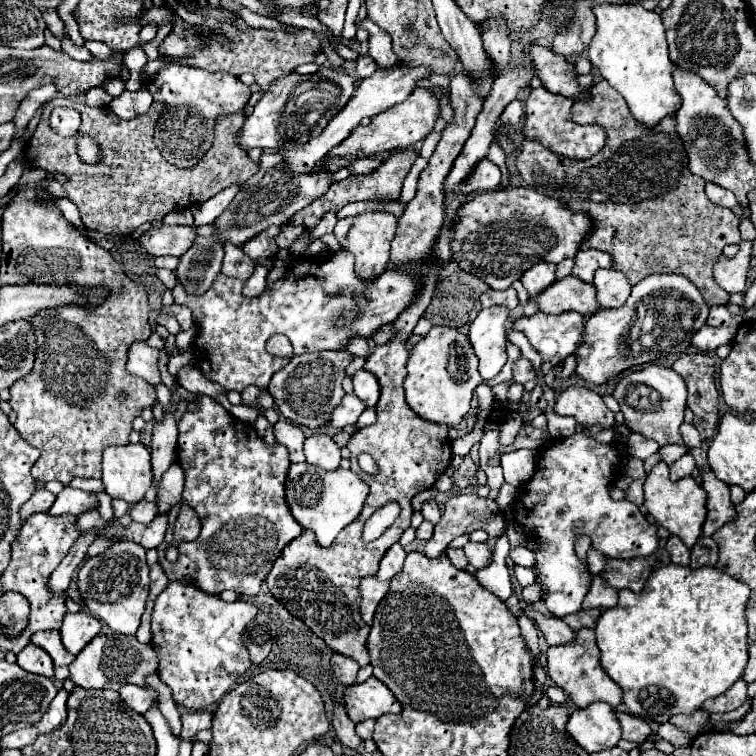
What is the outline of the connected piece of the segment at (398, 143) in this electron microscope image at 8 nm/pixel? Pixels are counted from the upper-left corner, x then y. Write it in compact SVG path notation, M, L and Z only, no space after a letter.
M416 88L402 104L392 106L392 108L388 108L386 112L380 112L378 116L374 116L368 126L358 126L358 128L354 128L354 132L350 132L350 136L348 136L346 140L342 140L342 144L334 146L334 148L318 162L318 168L316 168L314 172L310 172L310 174L316 174L316 172L328 172L328 174L332 174L332 172L328 170L328 160L332 160L332 158L346 158L346 160L354 162L354 160L358 160L360 156L372 156L372 154L378 154L378 152L388 152L388 150L396 150L396 148L406 148L406 146L410 146L410 144L416 144L416 142L424 140L424 138L428 136L428 132L434 130L434 120L436 120L436 116L440 114L440 98L442 98L440 88L434 88L434 90Z

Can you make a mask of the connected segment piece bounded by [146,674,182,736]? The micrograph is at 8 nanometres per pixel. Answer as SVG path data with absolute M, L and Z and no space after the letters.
M156 674L154 676L146 676L146 684L158 692L158 708L167 720L173 734L179 736L182 727L181 716L177 710L176 703L170 696L170 688L166 688L166 684L162 684L162 680Z

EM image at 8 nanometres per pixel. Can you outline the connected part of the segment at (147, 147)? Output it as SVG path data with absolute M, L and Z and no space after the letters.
M54 98L42 106L42 116L36 126L36 132L26 144L26 158L30 164L44 168L48 174L56 172L68 174L68 182L64 184L64 188L68 192L68 198L78 206L82 222L88 230L128 236L145 222L161 220L172 210L182 210L182 208L192 208L194 204L202 204L208 198L216 196L220 190L228 188L230 184L244 184L260 169L260 164L255 163L234 142L234 136L244 124L242 112L220 118L216 124L216 136L212 148L194 168L182 170L162 160L162 154L158 152L152 140L154 126L162 112L162 104L154 102L146 114L126 122L114 116L110 108L90 108L84 102L66 98L66 106L78 110L82 116L82 124L76 136L94 138L104 152L104 160L94 166L88 166L78 158L76 136L62 138L50 128L48 118L52 108L56 106L62 106L62 98Z

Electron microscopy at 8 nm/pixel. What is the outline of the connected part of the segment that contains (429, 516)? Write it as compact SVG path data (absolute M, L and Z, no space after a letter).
M426 500L424 504L422 504L422 516L424 516L424 520L428 520L428 522L432 522L432 524L436 524L438 520L440 520L440 508L438 508L438 504L434 502L434 500Z

